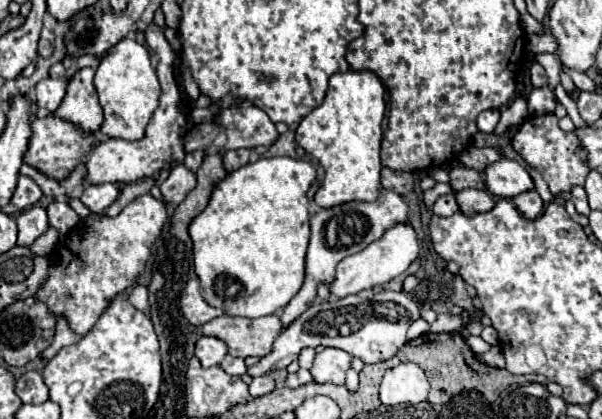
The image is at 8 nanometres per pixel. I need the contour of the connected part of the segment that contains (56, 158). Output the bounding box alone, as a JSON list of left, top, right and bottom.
[25,114,93,180]

